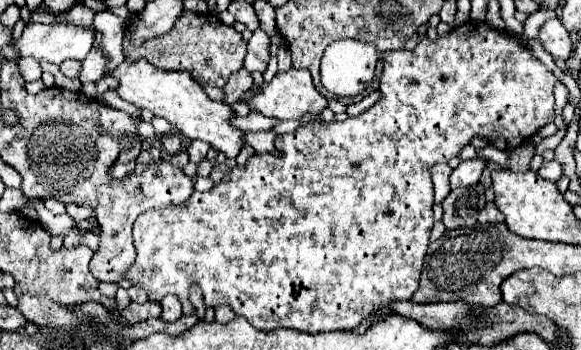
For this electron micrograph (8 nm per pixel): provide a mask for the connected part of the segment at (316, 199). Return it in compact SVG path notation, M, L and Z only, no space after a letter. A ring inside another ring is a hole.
M465 22L455 26L449 34L437 36L437 40L429 40L429 36L421 36L419 44L413 50L393 50L381 54L385 62L381 76L381 98L363 114L355 118L347 118L345 122L311 122L297 128L291 134L283 134L275 140L275 150L269 154L255 154L247 160L245 166L235 166L231 170L229 182L219 182L209 192L193 192L191 198L183 206L163 206L155 210L143 212L133 226L133 238L137 248L137 260L129 268L127 278L133 286L139 286L149 292L149 300L159 302L167 294L179 296L185 314L193 314L193 306L189 302L189 286L195 282L203 290L205 306L217 308L221 304L229 304L237 316L245 316L259 330L275 330L275 328L295 328L301 332L317 334L331 330L351 330L357 328L367 316L389 306L389 302L411 300L415 290L419 288L419 276L423 268L423 260L429 246L429 232L433 226L433 182L431 182L431 166L437 162L449 162L455 154L461 152L463 146L469 144L473 136L485 138L499 150L513 150L521 146L527 138L531 138L541 126L553 122L555 118L555 100L553 86L557 78L547 70L537 58L533 58L531 50L521 44L519 38L511 36L505 30L497 30L487 22Z

